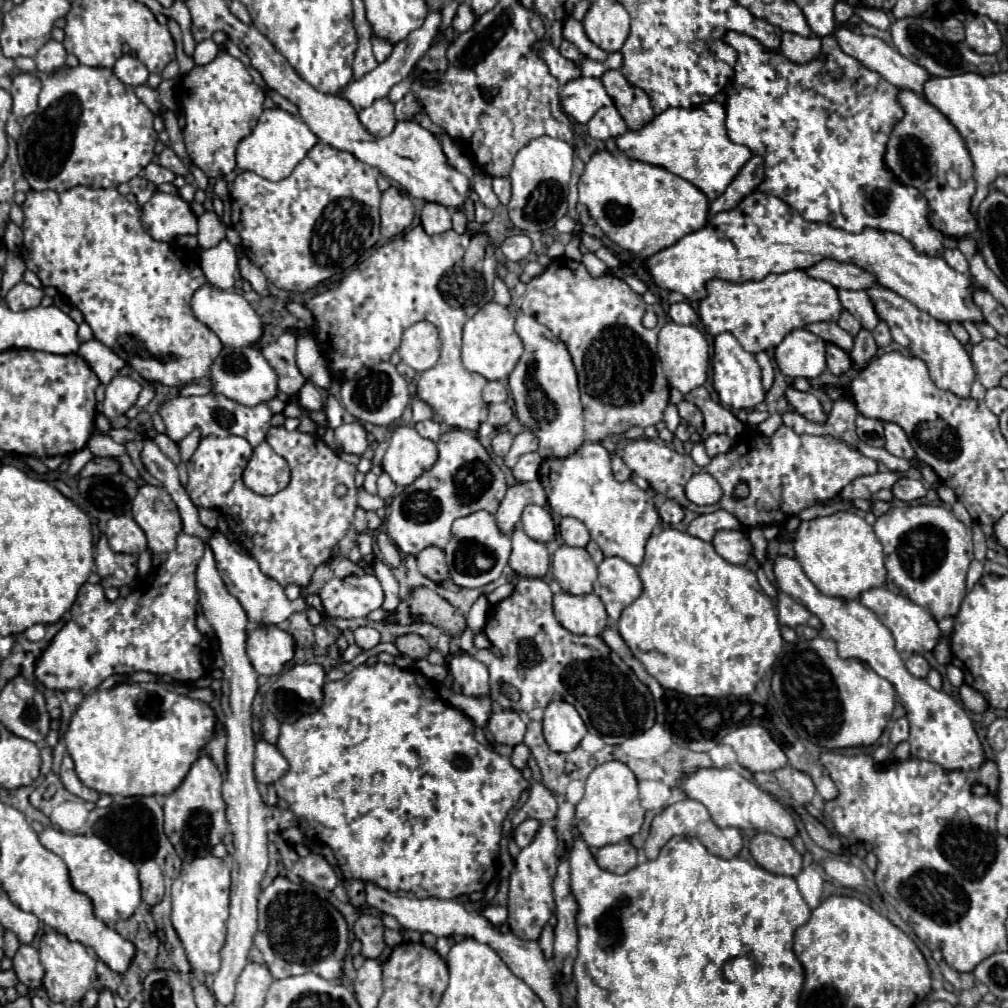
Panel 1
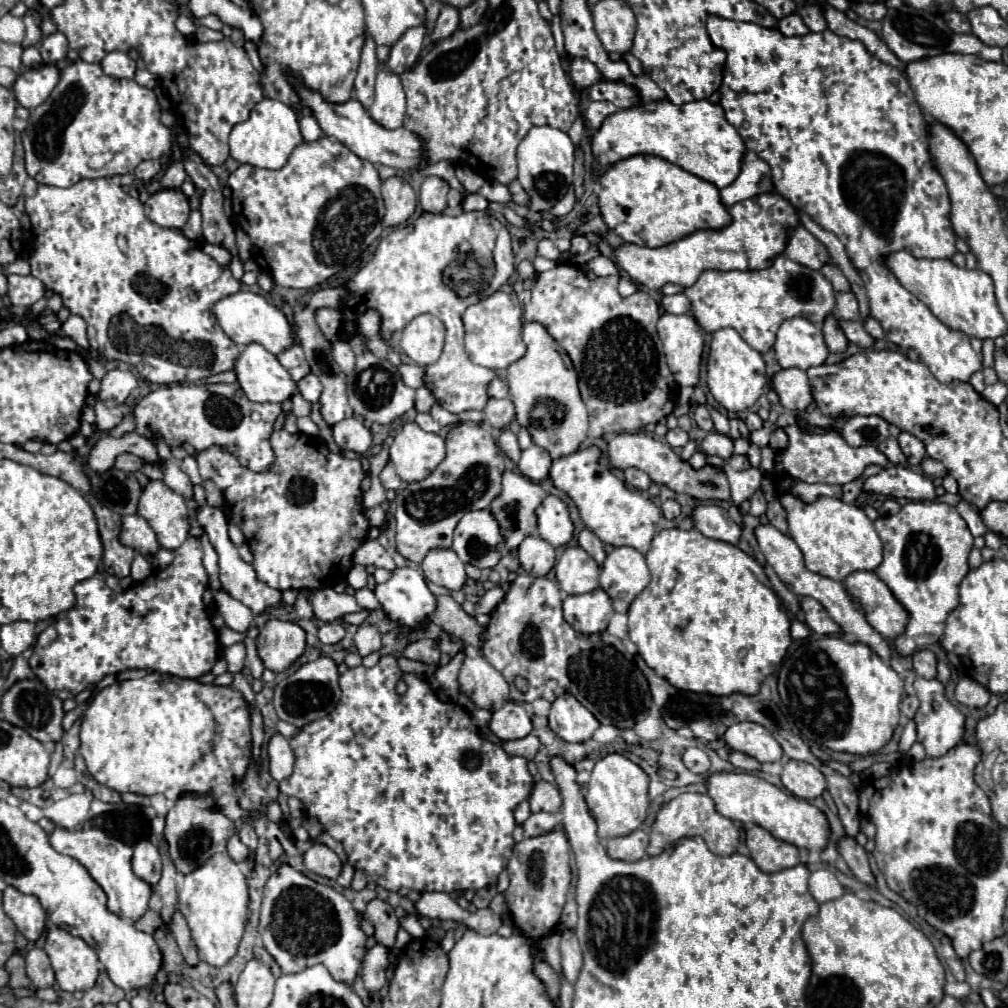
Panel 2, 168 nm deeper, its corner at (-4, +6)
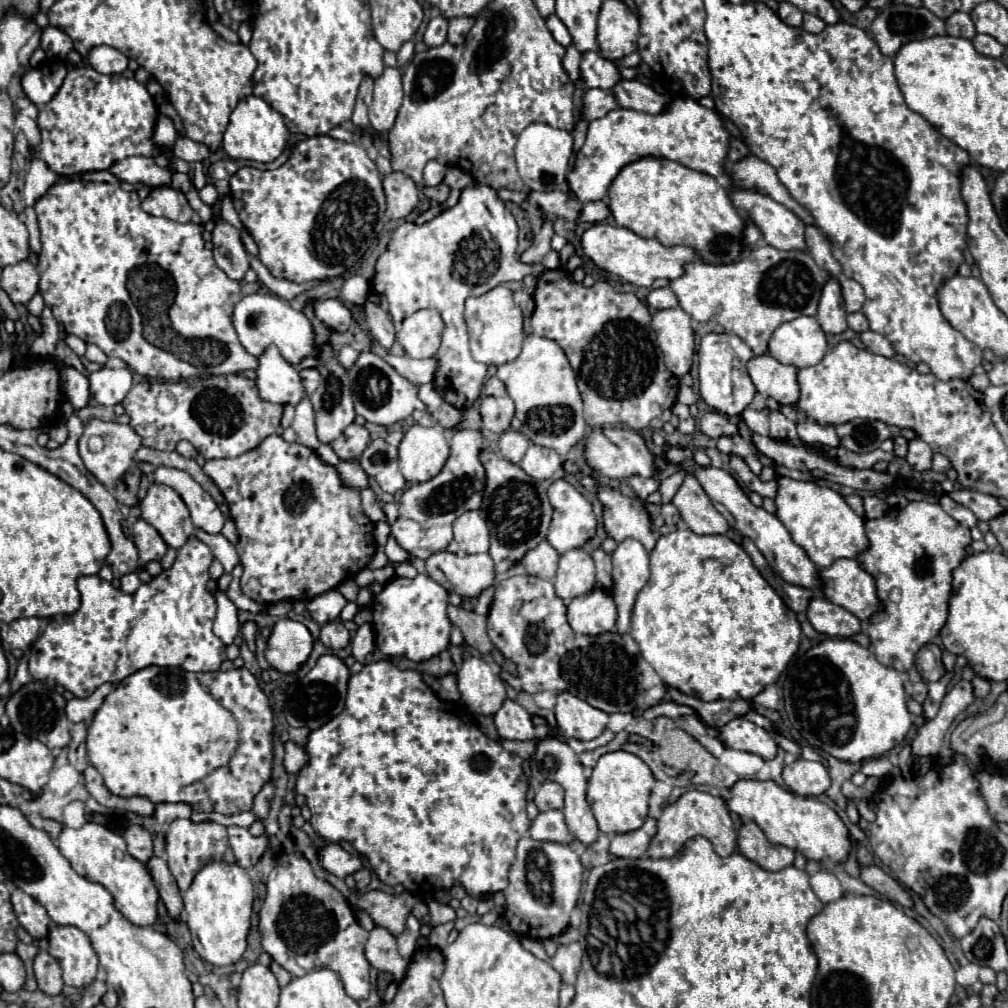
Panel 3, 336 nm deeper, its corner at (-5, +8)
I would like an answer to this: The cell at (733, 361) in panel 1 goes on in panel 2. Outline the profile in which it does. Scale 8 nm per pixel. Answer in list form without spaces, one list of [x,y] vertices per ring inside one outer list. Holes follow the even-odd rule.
[[[722,328],[712,334],[710,354],[708,354],[708,388],[718,404],[728,412],[736,414],[750,408],[762,394],[766,386],[766,364],[762,354],[750,348],[734,328]]]

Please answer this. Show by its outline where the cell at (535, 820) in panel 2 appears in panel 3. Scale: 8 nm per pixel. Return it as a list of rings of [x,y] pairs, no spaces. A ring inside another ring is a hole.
[[[561,810],[539,812],[539,816],[531,822],[529,834],[533,840],[549,840],[549,842],[559,842],[569,846],[573,844],[573,834],[569,832]]]

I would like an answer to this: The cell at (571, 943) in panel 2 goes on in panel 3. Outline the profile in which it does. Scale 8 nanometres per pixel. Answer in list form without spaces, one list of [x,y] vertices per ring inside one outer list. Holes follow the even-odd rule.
[[[577,942],[567,944],[567,946],[559,946],[557,954],[553,958],[549,958],[549,964],[563,976],[565,984],[575,984],[577,972],[581,968],[581,946]]]

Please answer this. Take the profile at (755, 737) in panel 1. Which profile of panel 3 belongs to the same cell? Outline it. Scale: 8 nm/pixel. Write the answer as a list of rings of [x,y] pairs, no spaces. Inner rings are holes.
[[[737,718],[725,724],[719,730],[719,740],[725,744],[725,748],[753,752],[765,760],[771,760],[777,754],[777,742],[773,736],[765,728],[745,718]]]

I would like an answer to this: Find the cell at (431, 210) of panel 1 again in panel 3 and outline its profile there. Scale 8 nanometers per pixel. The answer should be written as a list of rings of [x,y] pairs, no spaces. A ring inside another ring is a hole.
[[[429,160],[429,164],[425,166],[425,176],[423,176],[423,184],[427,186],[437,186],[443,182],[445,176],[445,164],[437,162],[437,160]]]

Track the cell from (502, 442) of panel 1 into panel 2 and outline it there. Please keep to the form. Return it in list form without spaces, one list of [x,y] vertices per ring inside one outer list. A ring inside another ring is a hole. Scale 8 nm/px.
[[[502,430],[500,438],[498,438],[498,448],[512,460],[512,462],[518,462],[520,458],[520,446],[518,446],[518,440],[516,440],[516,434],[512,430]]]

